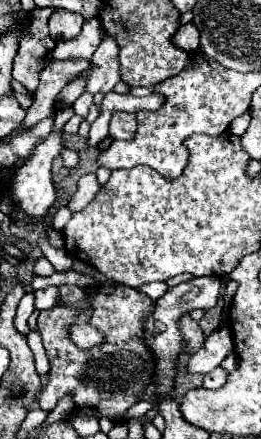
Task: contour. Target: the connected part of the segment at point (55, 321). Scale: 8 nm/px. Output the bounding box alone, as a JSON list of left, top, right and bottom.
[38,285,156,423]

